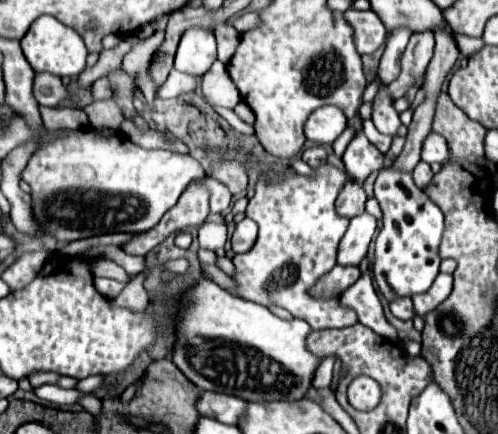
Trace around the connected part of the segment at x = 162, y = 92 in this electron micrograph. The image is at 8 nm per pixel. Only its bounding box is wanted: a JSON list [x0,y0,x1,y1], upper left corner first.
[156,69,196,99]

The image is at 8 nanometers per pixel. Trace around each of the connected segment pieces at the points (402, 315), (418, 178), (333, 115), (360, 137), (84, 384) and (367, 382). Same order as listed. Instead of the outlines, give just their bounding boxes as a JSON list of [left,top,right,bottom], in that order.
[[390,297,416,319],[414,161,434,189],[306,105,346,143],[342,131,384,181],[75,375,104,393],[348,377,382,411]]

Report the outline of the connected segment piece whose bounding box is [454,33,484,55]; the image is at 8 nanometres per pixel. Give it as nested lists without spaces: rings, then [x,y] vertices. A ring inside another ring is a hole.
[[[454,33],[454,37],[456,37],[456,43],[458,43],[458,49],[462,51],[462,53],[466,53],[466,55],[474,55],[474,53],[478,53],[478,49],[482,49],[482,39],[470,39],[470,37],[460,37],[460,35],[456,35]]]

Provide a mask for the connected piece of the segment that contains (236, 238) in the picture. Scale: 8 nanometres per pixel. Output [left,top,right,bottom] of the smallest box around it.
[232,217,258,253]

